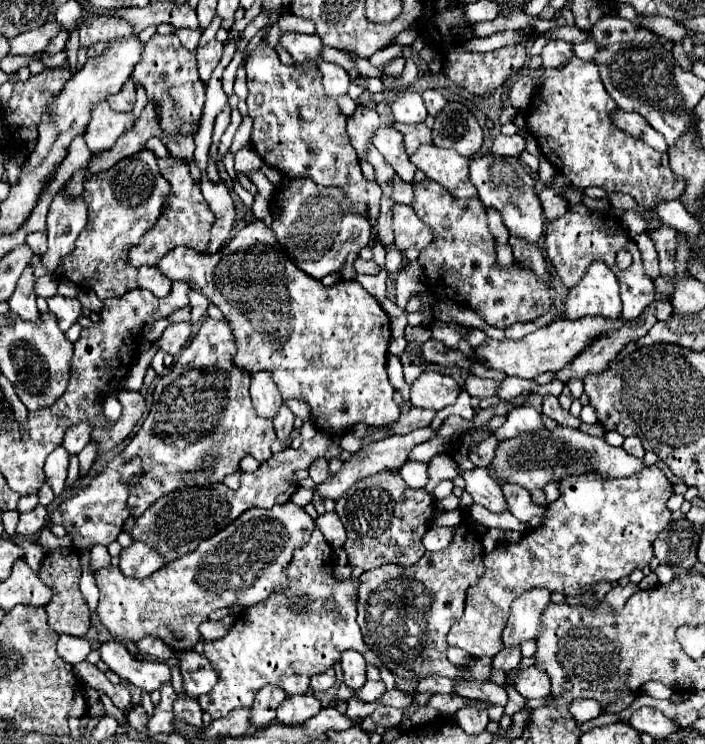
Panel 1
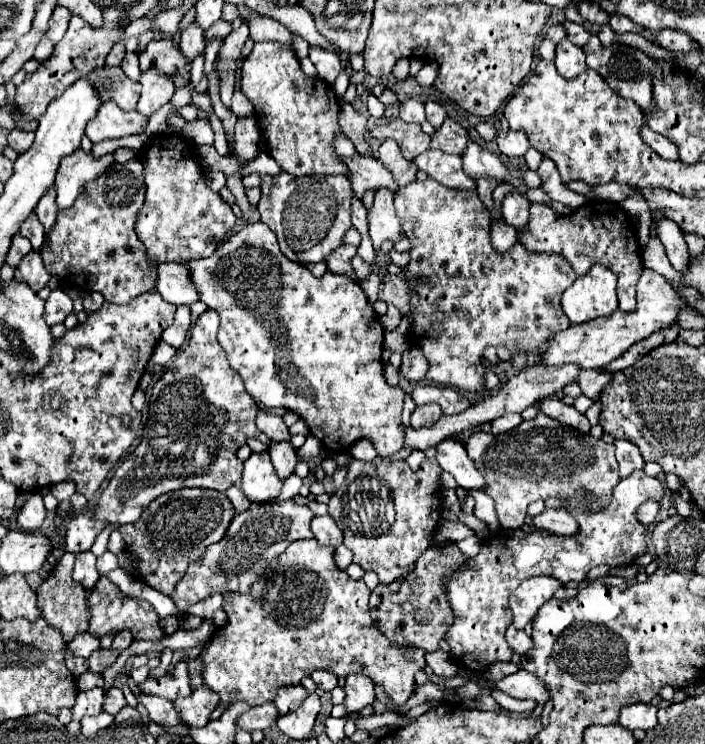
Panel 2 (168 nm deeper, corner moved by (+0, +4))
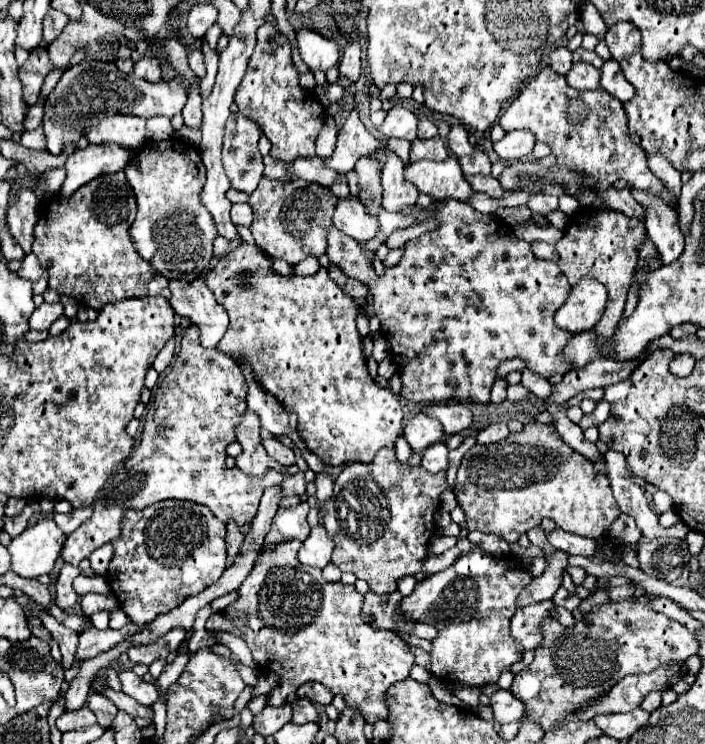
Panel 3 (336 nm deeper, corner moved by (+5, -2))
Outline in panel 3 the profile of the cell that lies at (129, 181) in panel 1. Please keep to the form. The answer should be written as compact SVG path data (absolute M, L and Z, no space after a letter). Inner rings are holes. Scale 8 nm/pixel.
M122 172L110 174L110 180L106 180L106 174L94 178L92 182L80 186L74 196L60 198L62 194L54 194L50 200L46 200L40 208L38 224L34 226L34 244L32 252L40 260L42 268L48 272L48 288L54 288L58 294L66 294L76 298L80 304L86 304L90 308L100 310L108 302L118 302L126 298L144 298L144 296L164 296L170 298L168 280L158 274L150 262L142 260L140 254L134 250L134 244L130 240L130 226L136 218L136 200L126 184L126 178Z

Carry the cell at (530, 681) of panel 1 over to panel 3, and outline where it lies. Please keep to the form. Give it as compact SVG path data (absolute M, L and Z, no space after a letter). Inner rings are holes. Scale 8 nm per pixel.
M498 688L490 696L490 708L498 724L508 724L524 716L524 704L518 698L514 698L510 690L502 690L502 688Z

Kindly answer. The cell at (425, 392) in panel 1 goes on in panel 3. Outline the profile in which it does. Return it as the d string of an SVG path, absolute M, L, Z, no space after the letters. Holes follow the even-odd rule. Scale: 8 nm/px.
M436 404L426 408L428 416L434 416L442 422L446 436L458 434L472 424L472 412L466 404Z

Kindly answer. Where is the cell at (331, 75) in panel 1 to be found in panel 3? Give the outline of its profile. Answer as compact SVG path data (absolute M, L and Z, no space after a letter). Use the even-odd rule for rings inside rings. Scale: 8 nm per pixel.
M300 28L296 32L296 48L300 52L300 58L310 66L312 72L316 72L316 70L326 72L328 68L336 66L336 62L338 62L336 40L324 38L316 30Z

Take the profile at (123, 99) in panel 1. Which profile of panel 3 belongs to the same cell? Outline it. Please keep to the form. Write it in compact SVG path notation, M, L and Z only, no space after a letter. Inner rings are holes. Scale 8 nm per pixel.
M84 60L78 66L72 66L64 72L52 94L48 96L48 106L44 108L44 134L48 140L48 152L58 156L66 150L66 146L76 144L86 130L94 128L100 118L110 114L132 114L142 118L166 116L172 118L180 114L186 106L188 86L182 80L160 80L146 82L142 78L134 78L132 74L124 74L116 68L114 62L94 62Z

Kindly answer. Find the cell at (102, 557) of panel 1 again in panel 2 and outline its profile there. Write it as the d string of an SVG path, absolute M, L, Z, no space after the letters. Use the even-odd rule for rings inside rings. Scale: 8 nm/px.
M81 552L79 556L75 556L75 570L73 570L73 578L77 582L81 582L87 590L91 590L97 580L99 580L99 572L97 572L97 556L93 552Z

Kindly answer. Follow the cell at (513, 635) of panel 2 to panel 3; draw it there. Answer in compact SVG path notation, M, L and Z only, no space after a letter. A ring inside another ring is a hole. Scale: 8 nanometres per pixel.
M538 602L524 608L518 608L512 618L512 636L524 646L524 650L534 650L542 642L542 622L552 618L556 604Z

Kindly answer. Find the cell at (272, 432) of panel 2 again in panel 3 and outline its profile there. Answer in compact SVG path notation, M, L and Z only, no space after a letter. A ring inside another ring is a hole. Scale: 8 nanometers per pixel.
M276 438L262 440L262 444L264 444L268 456L272 456L274 460L278 460L282 466L292 466L292 464L296 464L296 456L294 456L294 452L292 452L288 446L284 446L282 442L278 442Z

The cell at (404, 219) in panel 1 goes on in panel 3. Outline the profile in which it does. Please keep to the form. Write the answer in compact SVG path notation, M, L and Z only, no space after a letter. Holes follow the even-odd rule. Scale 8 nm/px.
M356 196L338 198L338 206L334 210L334 226L356 238L356 242L372 240L380 232L378 218L370 218Z

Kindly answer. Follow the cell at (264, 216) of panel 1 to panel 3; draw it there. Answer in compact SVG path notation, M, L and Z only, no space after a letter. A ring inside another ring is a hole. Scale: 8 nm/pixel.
M234 204L232 206L232 220L236 226L250 226L252 222L252 208L248 204Z

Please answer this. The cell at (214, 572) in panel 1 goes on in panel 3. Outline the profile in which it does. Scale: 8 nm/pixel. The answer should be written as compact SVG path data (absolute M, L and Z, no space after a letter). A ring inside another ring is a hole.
M300 502L300 504L290 506L290 508L278 508L278 512L274 516L274 522L272 522L272 528L266 534L264 546L272 546L272 544L284 542L284 540L304 542L310 534L306 514L308 514L306 502Z

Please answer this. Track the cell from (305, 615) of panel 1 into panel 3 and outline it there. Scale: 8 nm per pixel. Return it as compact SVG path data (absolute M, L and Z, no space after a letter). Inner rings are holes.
M286 540L274 544L272 548L264 548L248 574L248 578L240 586L240 598L230 606L230 610L242 610L250 616L248 624L242 626L244 640L260 666L260 670L274 672L280 678L280 684L268 694L268 704L282 706L288 694L294 694L304 682L318 680L332 694L340 694L350 708L358 710L368 724L388 718L386 708L386 690L398 682L408 678L410 668L414 664L414 656L408 650L408 644L402 642L390 630L374 630L364 624L360 618L360 608L364 596L356 592L356 586L344 586L342 582L324 582L322 570L312 566L302 566L298 562L298 548L302 542Z

